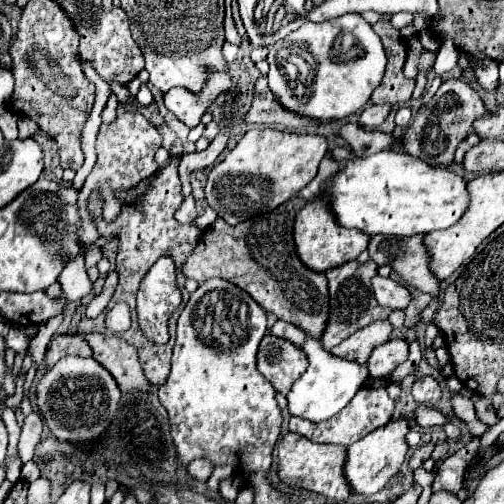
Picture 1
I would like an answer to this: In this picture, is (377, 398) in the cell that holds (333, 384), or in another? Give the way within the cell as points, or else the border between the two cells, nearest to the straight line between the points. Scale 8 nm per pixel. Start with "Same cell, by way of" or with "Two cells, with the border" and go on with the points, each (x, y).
Two cells, with the border (292, 416), (308, 419), (310, 422), (315, 423), (326, 421), (337, 415), (339, 411), (342, 411), (353, 400), (357, 391), (367, 385)

